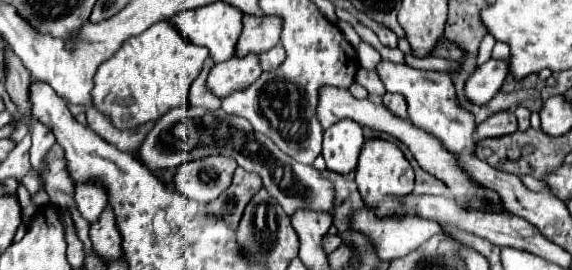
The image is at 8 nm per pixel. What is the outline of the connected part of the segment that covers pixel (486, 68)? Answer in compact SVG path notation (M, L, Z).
M491 59L487 63L483 63L469 79L467 79L467 97L473 101L473 103L479 103L479 105L485 105L489 103L495 93L501 89L505 77L509 73L509 61L497 61L497 59Z

